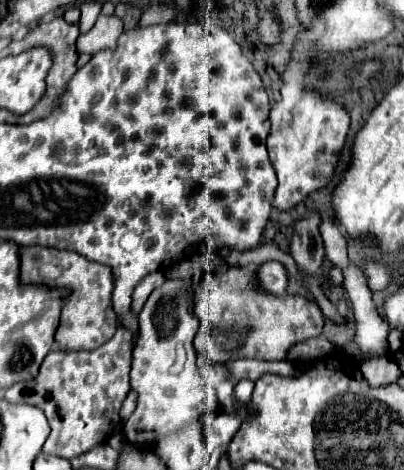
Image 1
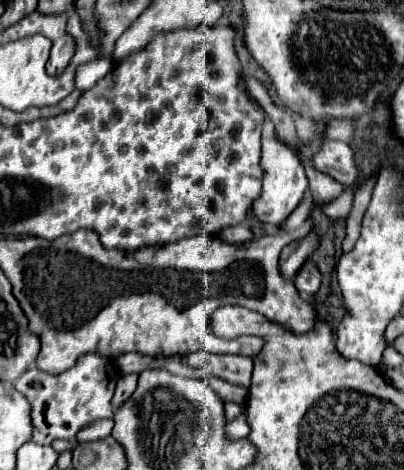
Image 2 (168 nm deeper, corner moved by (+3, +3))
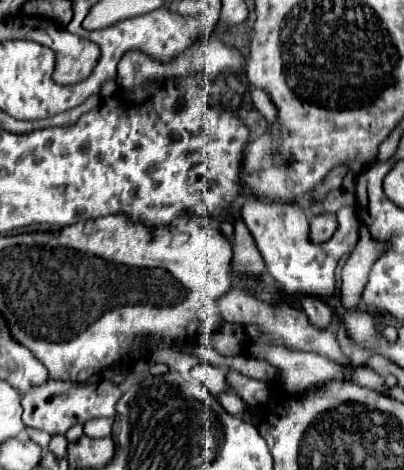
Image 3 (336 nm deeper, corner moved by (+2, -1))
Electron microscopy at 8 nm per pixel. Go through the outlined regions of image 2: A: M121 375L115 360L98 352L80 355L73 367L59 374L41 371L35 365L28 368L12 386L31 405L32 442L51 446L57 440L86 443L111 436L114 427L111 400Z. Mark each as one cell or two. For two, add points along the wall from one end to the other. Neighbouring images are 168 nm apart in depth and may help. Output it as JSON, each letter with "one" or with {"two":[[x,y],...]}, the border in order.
{"A":{"two":[[112,418],[102,418],[87,424],[75,436],[75,440]]}}

